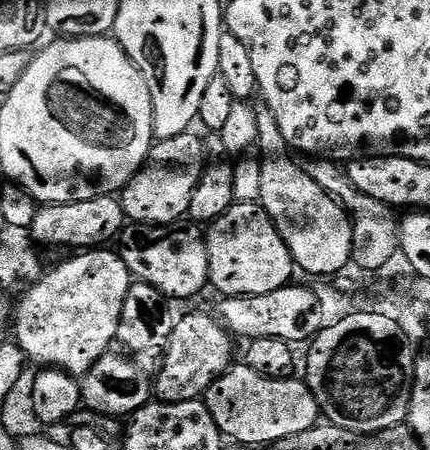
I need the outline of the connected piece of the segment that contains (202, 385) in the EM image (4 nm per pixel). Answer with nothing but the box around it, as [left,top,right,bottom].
[154,312,234,403]

